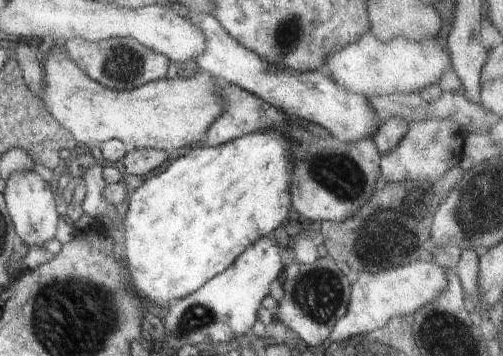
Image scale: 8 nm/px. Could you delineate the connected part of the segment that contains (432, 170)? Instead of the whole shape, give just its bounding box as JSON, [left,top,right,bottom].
[380,118,464,184]

